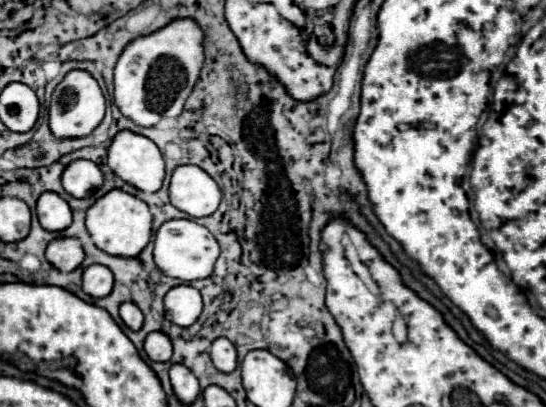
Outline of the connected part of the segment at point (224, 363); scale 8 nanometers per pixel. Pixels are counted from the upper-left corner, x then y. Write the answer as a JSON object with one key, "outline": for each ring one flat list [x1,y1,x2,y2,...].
{"outline":[[217,338,211,348,209,348,209,356,215,364,215,368,219,372,233,372,235,366,237,366,237,352,235,352,235,346,227,340,227,338]]}

